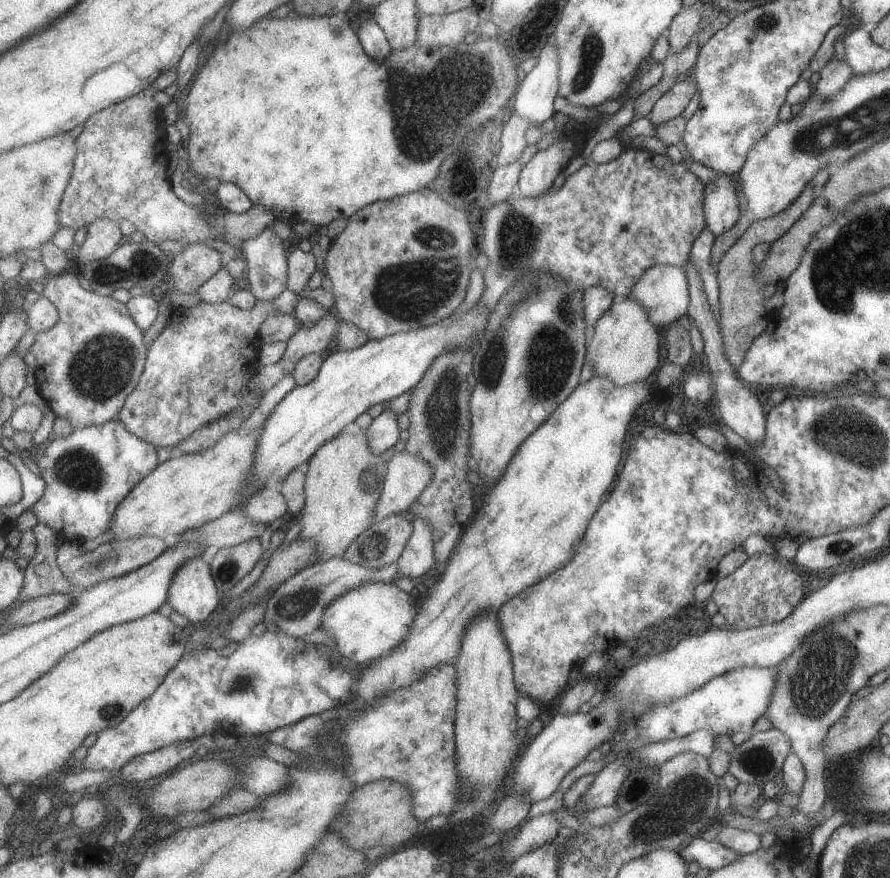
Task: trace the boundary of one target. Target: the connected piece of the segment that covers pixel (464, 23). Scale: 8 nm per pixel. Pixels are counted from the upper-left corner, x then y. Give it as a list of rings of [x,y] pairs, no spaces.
[[[471,6],[455,13],[420,15],[418,43],[423,48],[439,48],[439,46],[457,46],[467,34],[479,34],[479,23],[486,9]]]

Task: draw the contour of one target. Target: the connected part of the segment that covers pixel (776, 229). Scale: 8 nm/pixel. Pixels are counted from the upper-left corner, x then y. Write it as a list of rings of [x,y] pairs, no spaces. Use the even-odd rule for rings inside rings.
[[[807,184],[801,190],[799,198],[791,202],[789,208],[785,208],[785,210],[763,220],[752,221],[745,232],[719,258],[716,277],[718,279],[720,336],[725,356],[735,368],[741,366],[741,362],[745,358],[745,352],[749,350],[749,346],[763,333],[767,326],[767,311],[762,302],[764,299],[762,290],[757,278],[755,278],[756,263],[751,256],[751,248],[756,244],[772,243],[782,234],[785,234],[787,229],[807,210],[813,199],[813,186]]]

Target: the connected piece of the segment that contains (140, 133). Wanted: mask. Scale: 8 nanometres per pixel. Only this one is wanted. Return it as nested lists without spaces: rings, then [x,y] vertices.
[[[149,86],[143,92],[97,112],[85,122],[83,132],[75,139],[76,165],[59,210],[59,222],[62,227],[73,228],[76,232],[81,228],[87,230],[89,224],[93,224],[97,218],[119,222],[129,220],[147,236],[147,241],[155,244],[165,240],[205,244],[206,241],[225,236],[224,215],[217,214],[217,205],[205,201],[205,208],[195,208],[185,204],[173,192],[173,170],[169,170],[171,146],[167,141],[167,124],[162,118],[162,106],[153,100],[158,91]]]

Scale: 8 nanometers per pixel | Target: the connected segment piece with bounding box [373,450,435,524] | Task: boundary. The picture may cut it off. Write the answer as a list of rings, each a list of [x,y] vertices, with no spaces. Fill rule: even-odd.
[[[406,450],[397,453],[387,463],[386,485],[377,504],[373,524],[379,524],[391,514],[410,512],[412,504],[434,480],[434,470],[429,462]]]

